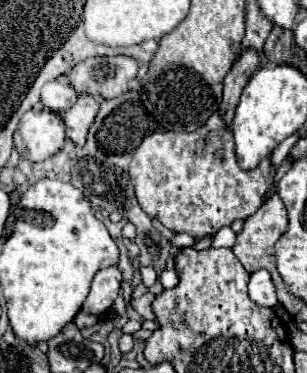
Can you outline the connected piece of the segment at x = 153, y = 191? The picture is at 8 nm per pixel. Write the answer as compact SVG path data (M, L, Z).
M219 114L195 132L155 132L133 154L129 176L141 208L173 232L209 236L233 220L245 220L263 204L275 170L265 158L255 170L241 170L233 156L233 134Z

